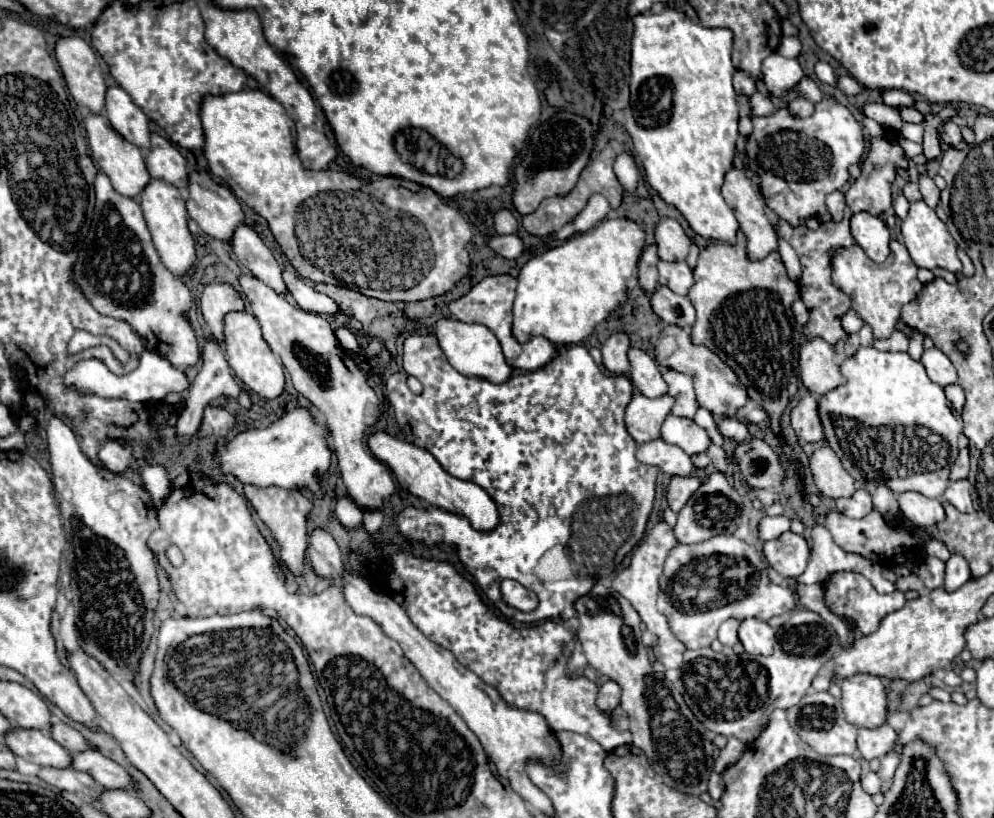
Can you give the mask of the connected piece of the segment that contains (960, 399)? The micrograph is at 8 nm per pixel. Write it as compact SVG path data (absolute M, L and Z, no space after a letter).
M959 384L947 386L947 388L945 388L945 396L947 396L947 400L951 402L953 410L955 410L957 414L961 414L961 412L963 412L963 406L965 406L965 394L963 394L961 386L959 386Z

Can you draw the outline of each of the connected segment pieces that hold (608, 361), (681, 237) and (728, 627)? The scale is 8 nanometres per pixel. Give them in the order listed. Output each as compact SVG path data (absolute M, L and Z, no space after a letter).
M613 334L613 336L609 336L607 342L601 346L603 366L611 374L627 374L629 372L627 350L629 350L629 338L625 334Z
M665 218L657 224L655 242L659 246L659 258L667 262L685 260L691 246L691 238L675 218Z
M727 620L719 626L717 638L723 646L735 646L737 644L737 628L739 628L739 620Z

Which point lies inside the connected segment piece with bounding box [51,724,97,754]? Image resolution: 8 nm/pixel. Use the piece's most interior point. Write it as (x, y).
(69, 738)

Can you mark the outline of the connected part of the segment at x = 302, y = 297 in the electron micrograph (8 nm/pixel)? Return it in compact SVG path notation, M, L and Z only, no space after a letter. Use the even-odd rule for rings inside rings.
M283 274L283 280L287 284L287 290L291 292L291 296L295 298L295 302L307 310L307 312L317 312L317 314L339 314L343 312L341 306L331 300L329 296L313 290L311 286L307 286L297 274Z

